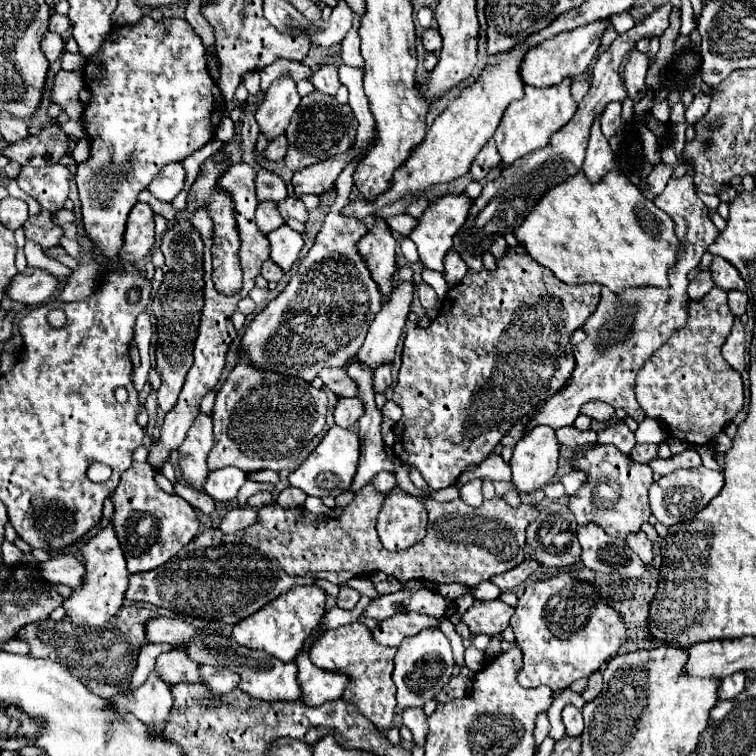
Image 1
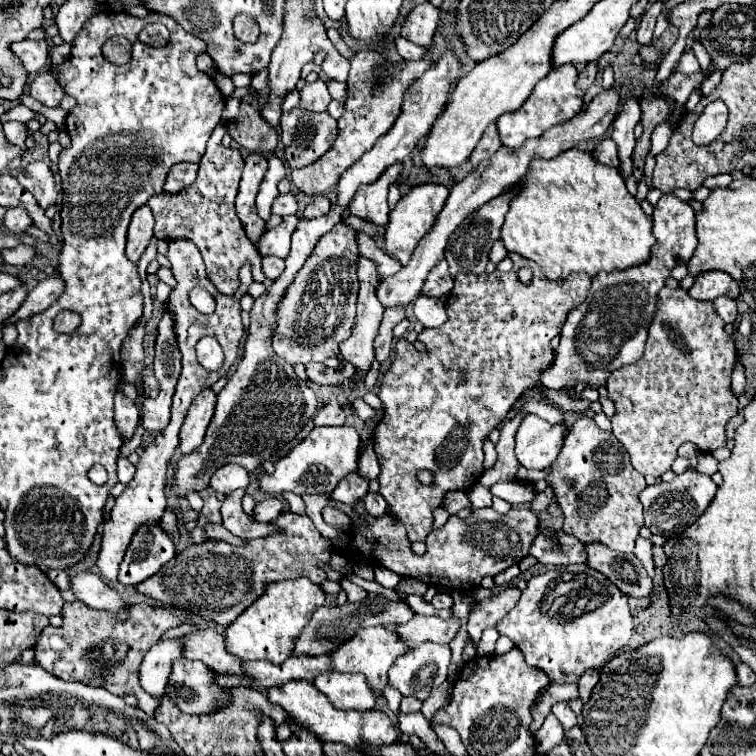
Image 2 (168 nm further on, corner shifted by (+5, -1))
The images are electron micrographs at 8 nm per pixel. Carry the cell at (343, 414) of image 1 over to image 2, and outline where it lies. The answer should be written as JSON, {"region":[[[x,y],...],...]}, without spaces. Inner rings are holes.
{"region":[[[331,402],[327,406],[323,406],[315,418],[313,418],[315,426],[343,426],[345,424],[345,412],[337,402]]]}

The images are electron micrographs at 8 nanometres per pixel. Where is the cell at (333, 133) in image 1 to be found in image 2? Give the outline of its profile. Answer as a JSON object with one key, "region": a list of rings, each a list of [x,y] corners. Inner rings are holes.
{"region":[[[293,108],[281,114],[281,142],[285,144],[285,160],[289,168],[303,168],[315,162],[321,154],[331,148],[331,142],[337,136],[337,120],[329,116],[329,112],[307,112],[303,108]]]}

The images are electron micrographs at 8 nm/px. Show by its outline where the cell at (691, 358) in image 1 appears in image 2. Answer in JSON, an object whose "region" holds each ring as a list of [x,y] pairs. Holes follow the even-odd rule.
{"region":[[[663,288],[663,292],[659,292],[659,308],[649,324],[645,354],[635,364],[611,372],[605,384],[609,398],[615,404],[615,416],[611,418],[613,434],[627,448],[633,466],[641,474],[660,478],[671,470],[671,464],[677,458],[677,448],[685,442],[697,444],[701,452],[713,452],[725,446],[725,424],[739,410],[739,402],[731,392],[733,364],[735,344],[725,332],[725,322],[715,314],[713,302],[697,302],[683,290]],[[673,334],[683,338],[673,340]]]}

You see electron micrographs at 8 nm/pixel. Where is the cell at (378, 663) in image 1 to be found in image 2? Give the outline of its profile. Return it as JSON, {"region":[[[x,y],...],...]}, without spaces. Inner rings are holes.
{"region":[[[375,626],[375,628],[365,628],[359,630],[349,642],[341,644],[333,654],[333,666],[337,672],[363,672],[367,676],[367,682],[373,690],[381,692],[387,684],[387,670],[391,668],[391,664],[395,662],[395,658],[403,656],[403,652],[407,652],[409,648],[399,640],[399,636],[383,626]]]}

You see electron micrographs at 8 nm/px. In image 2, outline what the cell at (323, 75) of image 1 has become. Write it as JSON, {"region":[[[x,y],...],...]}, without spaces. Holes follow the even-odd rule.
{"region":[[[317,80],[313,84],[305,84],[299,94],[301,94],[299,108],[303,108],[303,110],[323,112],[323,110],[327,110],[327,106],[331,102],[331,94],[329,94],[323,80]]]}

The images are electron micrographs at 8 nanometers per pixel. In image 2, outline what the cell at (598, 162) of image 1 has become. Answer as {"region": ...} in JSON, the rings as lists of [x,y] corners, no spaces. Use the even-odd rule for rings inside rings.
{"region":[[[603,140],[601,144],[597,144],[593,156],[607,166],[619,166],[619,158],[617,158],[617,148],[613,144],[613,140]]]}

